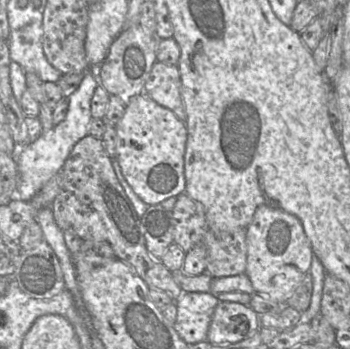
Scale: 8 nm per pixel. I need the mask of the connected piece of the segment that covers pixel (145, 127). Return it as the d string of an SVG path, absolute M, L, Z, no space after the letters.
M146 93L134 96L125 106L122 118L115 125L116 160L122 174L137 196L148 205L157 205L162 201L185 193L184 156L187 143L187 128L168 108L165 108Z

